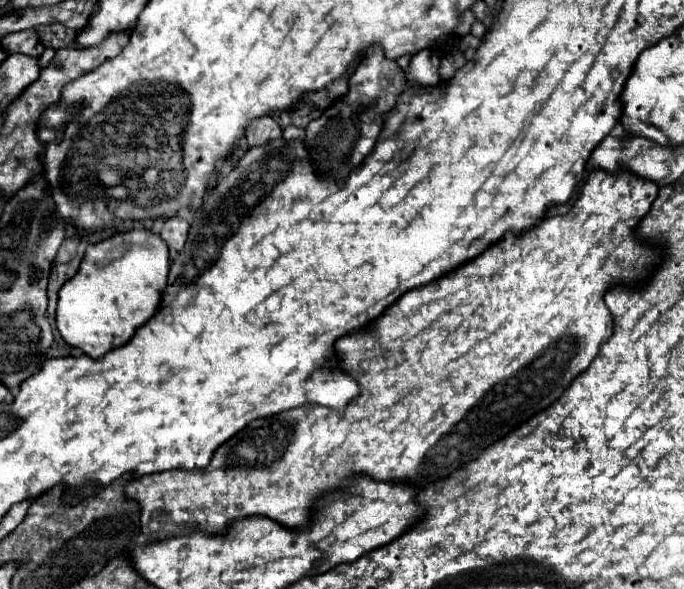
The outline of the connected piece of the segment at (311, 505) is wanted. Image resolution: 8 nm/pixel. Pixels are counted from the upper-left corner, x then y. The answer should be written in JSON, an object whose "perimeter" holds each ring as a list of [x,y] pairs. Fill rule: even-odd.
{"perimeter":[[[597,173],[597,175],[588,175],[587,178],[579,199],[577,199],[577,205],[573,207],[571,213],[567,213],[563,217],[561,215],[549,217],[549,219],[541,221],[537,227],[533,227],[513,239],[503,239],[501,243],[491,245],[479,257],[475,257],[475,259],[467,261],[465,265],[461,265],[459,269],[451,271],[451,277],[443,275],[441,279],[437,279],[425,287],[407,291],[393,305],[389,305],[377,319],[373,319],[371,325],[367,325],[361,331],[353,331],[353,333],[337,339],[335,349],[333,349],[335,363],[341,371],[355,375],[355,381],[359,385],[359,395],[355,399],[351,399],[349,405],[341,409],[341,413],[335,409],[319,407],[319,405],[307,405],[307,407],[297,407],[293,411],[285,411],[285,413],[279,413],[273,417],[257,419],[257,421],[249,423],[245,427],[245,431],[241,431],[239,435],[235,435],[227,443],[223,443],[215,451],[211,463],[201,471],[187,473],[187,471],[173,469],[173,471],[153,473],[153,475],[145,475],[141,479],[129,481],[125,487],[125,495],[127,495],[127,499],[133,499],[139,503],[143,531],[149,535],[149,541],[159,539],[159,537],[161,539],[171,537],[171,527],[181,527],[179,535],[189,535],[193,531],[201,531],[207,535],[223,535],[229,531],[233,521],[255,517],[255,515],[265,515],[287,529],[305,529],[311,525],[311,515],[315,511],[315,505],[323,499],[323,495],[331,493],[331,491],[345,491],[351,485],[351,481],[355,481],[361,473],[365,473],[365,477],[369,477],[377,483],[379,481],[383,481],[383,483],[393,481],[393,485],[411,485],[417,489],[427,489],[431,485],[443,483],[451,473],[455,473],[455,471],[467,467],[471,461],[475,461],[485,449],[491,447],[491,435],[493,435],[493,443],[497,443],[507,433],[517,429],[521,423],[531,419],[535,413],[543,411],[553,401],[557,401],[559,395],[569,387],[569,383],[591,365],[591,361],[597,357],[597,353],[601,349],[601,343],[613,331],[613,319],[611,319],[611,313],[603,301],[607,287],[611,287],[619,281],[637,285],[659,263],[657,251],[651,249],[649,245],[637,241],[633,235],[637,223],[649,211],[653,199],[657,197],[657,187],[653,187],[651,181],[637,183],[637,179],[629,179],[629,175],[621,175],[621,179],[609,179],[609,175]]]}

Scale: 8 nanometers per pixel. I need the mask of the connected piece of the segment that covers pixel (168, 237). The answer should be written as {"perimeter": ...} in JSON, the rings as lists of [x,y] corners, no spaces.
{"perimeter":[[[171,217],[163,223],[161,229],[161,239],[167,243],[167,247],[175,253],[179,253],[187,241],[187,231],[189,231],[189,223],[181,217]]]}

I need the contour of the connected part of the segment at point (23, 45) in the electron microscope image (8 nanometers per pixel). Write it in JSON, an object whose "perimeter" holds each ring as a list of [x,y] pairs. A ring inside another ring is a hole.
{"perimeter":[[[25,29],[25,31],[5,35],[1,39],[1,47],[7,55],[23,53],[23,55],[29,55],[29,57],[39,57],[43,53],[43,45],[39,43],[35,29]]]}

